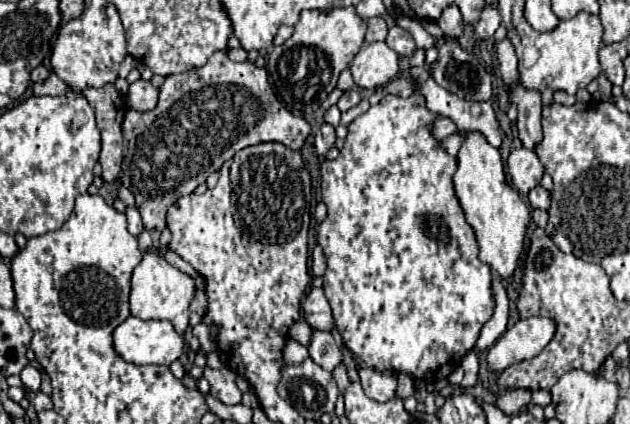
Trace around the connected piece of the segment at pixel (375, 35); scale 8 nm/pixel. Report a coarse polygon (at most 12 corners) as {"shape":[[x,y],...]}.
{"shape":[[381,17],[367,21],[365,43],[385,41],[387,23]]}

